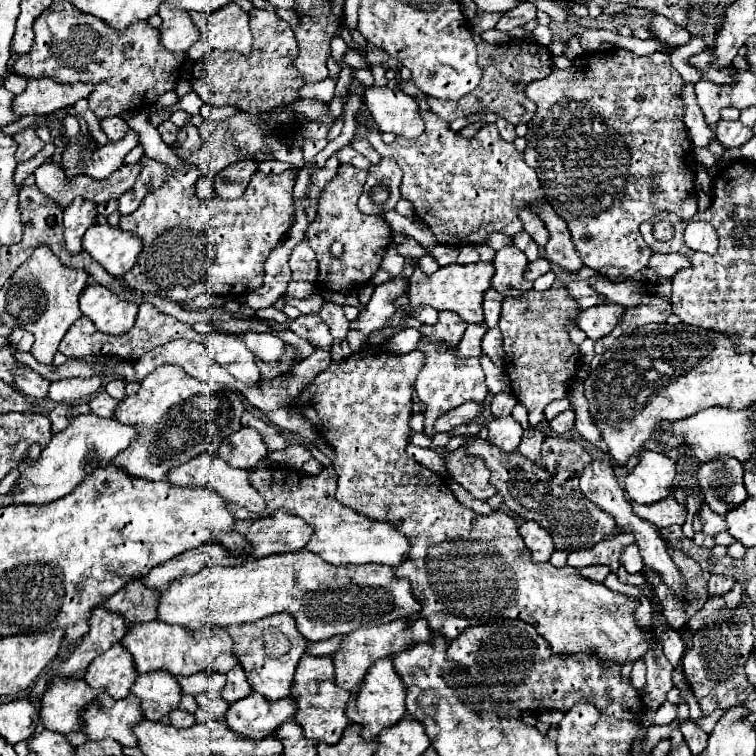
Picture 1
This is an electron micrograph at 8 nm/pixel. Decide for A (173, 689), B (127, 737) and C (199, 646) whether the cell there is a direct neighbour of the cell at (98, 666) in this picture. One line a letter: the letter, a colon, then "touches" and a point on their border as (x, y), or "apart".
A: touches (133, 683)
B: touches (113, 697)
C: touches (131, 656)

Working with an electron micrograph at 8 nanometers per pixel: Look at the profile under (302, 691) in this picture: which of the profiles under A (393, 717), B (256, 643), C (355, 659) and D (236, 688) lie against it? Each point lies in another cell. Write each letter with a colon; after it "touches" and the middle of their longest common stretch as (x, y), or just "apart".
A: touches (346, 706)
B: touches (294, 673)
C: touches (335, 679)
D: apart

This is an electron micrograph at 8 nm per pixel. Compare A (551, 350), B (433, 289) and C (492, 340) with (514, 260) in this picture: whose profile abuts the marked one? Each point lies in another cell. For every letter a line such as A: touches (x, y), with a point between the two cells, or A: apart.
A: touches (519, 295)
B: touches (491, 275)
C: apart

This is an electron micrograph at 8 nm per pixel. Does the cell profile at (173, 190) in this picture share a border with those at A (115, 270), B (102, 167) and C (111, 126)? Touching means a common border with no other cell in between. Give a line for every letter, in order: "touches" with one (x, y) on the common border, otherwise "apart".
A: touches (140, 248)
B: touches (137, 133)
C: touches (125, 121)

